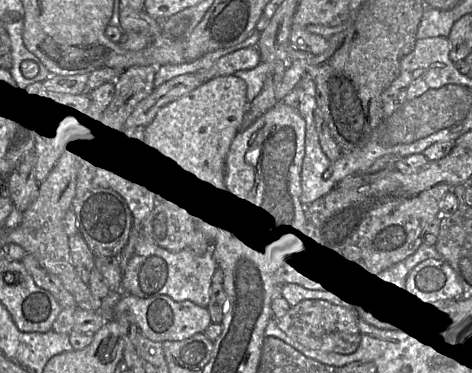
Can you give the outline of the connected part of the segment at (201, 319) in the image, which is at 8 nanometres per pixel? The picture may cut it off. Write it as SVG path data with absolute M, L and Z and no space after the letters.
M123 293L113 307L111 314L130 312L136 325L144 336L152 341L179 341L187 339L197 333L204 332L212 323L206 307L196 305L192 301L175 301L168 295L154 295L143 298L129 293Z

